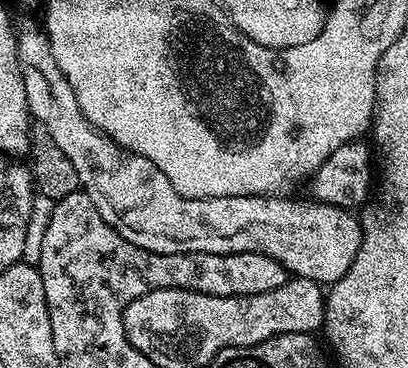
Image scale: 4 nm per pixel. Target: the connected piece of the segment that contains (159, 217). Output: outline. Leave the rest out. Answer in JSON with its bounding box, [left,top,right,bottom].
[16,21,363,285]

